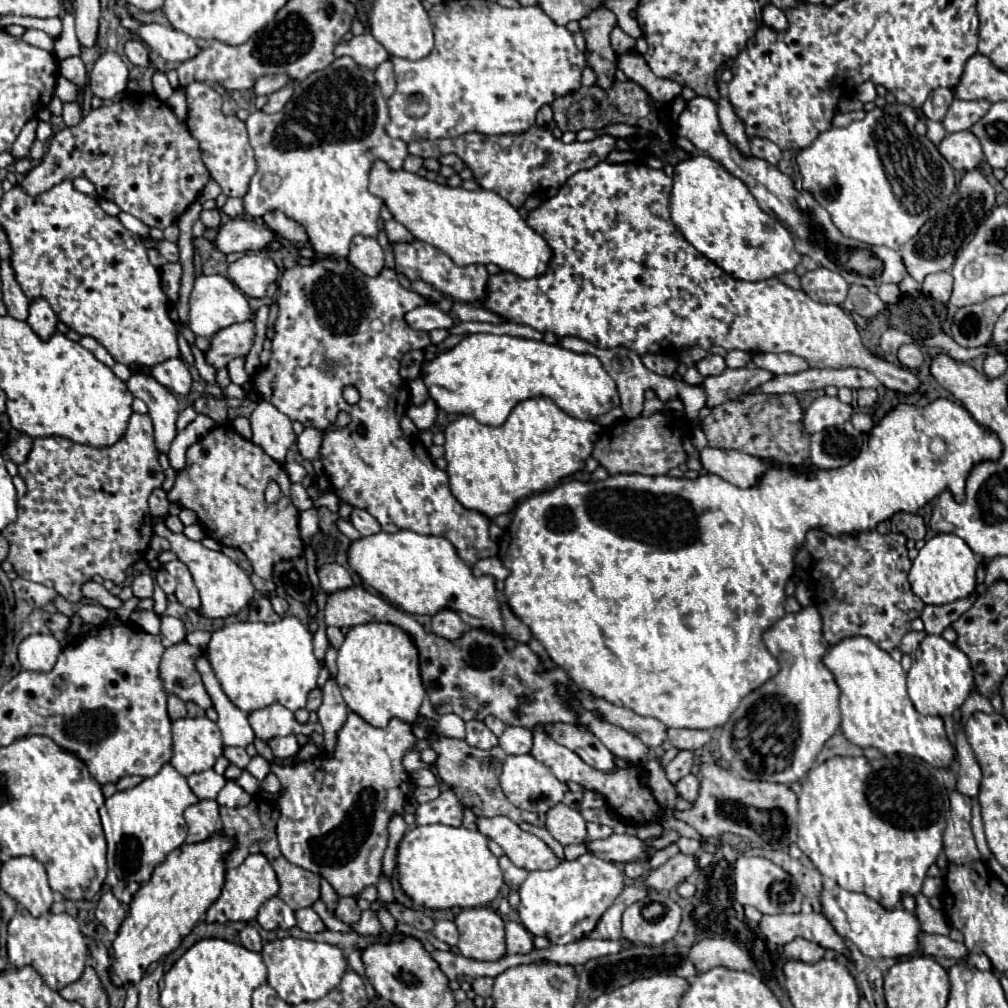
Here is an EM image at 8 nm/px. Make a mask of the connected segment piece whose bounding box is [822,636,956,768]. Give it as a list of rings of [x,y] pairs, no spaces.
[[[846,638],[828,648],[822,662],[830,668],[840,686],[840,728],[852,744],[860,748],[876,748],[886,756],[916,756],[934,768],[952,768],[956,764],[956,750],[948,740],[942,718],[916,712],[906,692],[906,672],[886,650],[880,650],[870,638]]]

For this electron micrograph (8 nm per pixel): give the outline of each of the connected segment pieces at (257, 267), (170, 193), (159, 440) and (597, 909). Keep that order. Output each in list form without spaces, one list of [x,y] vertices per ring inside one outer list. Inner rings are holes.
[[[260,252],[260,254],[246,254],[238,258],[234,264],[228,266],[228,278],[252,298],[262,298],[270,282],[276,282],[278,268],[274,260]]]
[[[138,92],[92,110],[78,126],[60,130],[42,162],[20,184],[28,194],[42,194],[56,182],[70,178],[90,180],[98,194],[118,204],[120,210],[150,228],[166,230],[196,202],[210,174],[202,162],[200,144],[192,138],[186,124],[174,116],[172,108],[156,94]]]
[[[134,372],[130,380],[126,382],[128,390],[146,402],[148,414],[154,422],[154,434],[156,434],[156,448],[160,454],[168,454],[172,440],[176,438],[176,418],[178,418],[178,402],[174,394],[158,384],[152,376]]]
[[[584,854],[572,862],[564,860],[552,870],[534,870],[520,886],[520,922],[534,936],[544,936],[552,944],[568,944],[586,938],[600,922],[604,910],[612,906],[624,890],[622,870],[608,860]]]

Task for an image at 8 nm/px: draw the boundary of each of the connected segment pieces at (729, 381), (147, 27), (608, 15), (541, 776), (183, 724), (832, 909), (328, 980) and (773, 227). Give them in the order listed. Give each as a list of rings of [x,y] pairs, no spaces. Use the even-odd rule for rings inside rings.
[[[726,368],[724,374],[720,376],[708,376],[704,380],[704,388],[706,388],[706,394],[708,394],[708,400],[706,400],[706,406],[708,408],[716,408],[720,404],[724,404],[726,400],[732,400],[736,398],[738,394],[742,392],[750,392],[752,388],[772,380],[774,374],[768,372],[768,370],[762,370],[762,368]]]
[[[118,4],[116,14],[120,18],[120,24],[128,28],[130,32],[136,32],[148,46],[150,50],[158,52],[166,62],[186,62],[200,54],[200,48],[194,38],[190,38],[184,32],[178,32],[170,26],[160,26],[160,24],[140,24],[138,20],[130,18],[126,8]]]
[[[596,8],[590,16],[580,20],[586,38],[586,60],[594,68],[598,86],[610,88],[616,72],[616,52],[610,46],[610,32],[616,26],[616,16],[608,8]]]
[[[522,754],[522,756],[508,756],[500,774],[500,786],[506,794],[506,798],[518,806],[520,810],[528,812],[548,812],[552,806],[560,804],[564,794],[568,792],[568,784],[560,782],[548,766],[538,762],[532,754]]]
[[[206,716],[174,720],[172,740],[174,754],[170,762],[182,776],[210,770],[224,752],[220,730]]]
[[[840,886],[820,892],[820,904],[822,914],[832,922],[834,930],[842,936],[852,940],[864,956],[870,958],[898,958],[898,956],[910,956],[918,948],[918,932],[920,924],[916,916],[904,908],[886,910],[876,900],[868,898],[866,894],[848,892]]]
[[[292,936],[266,942],[262,950],[262,958],[268,968],[268,984],[290,1006],[326,996],[332,988],[340,984],[340,978],[348,970],[348,960],[340,948],[330,946],[326,942],[312,942],[312,940],[292,938]]]
[[[694,156],[674,168],[670,212],[680,234],[684,234],[702,256],[738,280],[768,280],[794,270],[800,262],[792,234],[778,220],[760,210],[744,182],[708,156]]]

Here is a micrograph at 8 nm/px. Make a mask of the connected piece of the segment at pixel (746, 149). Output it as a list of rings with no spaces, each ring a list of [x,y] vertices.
[[[720,98],[718,100],[718,118],[720,118],[720,126],[724,130],[724,134],[728,136],[728,140],[742,152],[742,154],[750,154],[750,138],[744,134],[744,122],[740,118],[736,118],[736,112],[732,110],[732,104],[728,102],[728,98]]]

